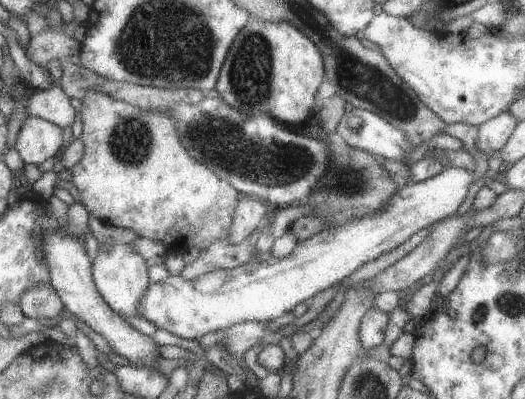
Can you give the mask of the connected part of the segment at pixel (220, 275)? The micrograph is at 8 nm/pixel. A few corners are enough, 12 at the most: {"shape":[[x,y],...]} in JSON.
{"shape":[[445,165],[282,258],[148,282],[140,318],[198,339],[274,320],[452,215]]}

